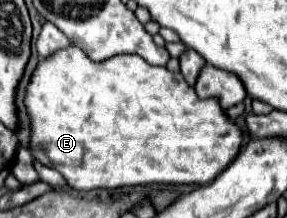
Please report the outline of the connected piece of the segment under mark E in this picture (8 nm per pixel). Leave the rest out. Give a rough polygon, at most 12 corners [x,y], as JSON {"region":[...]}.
{"region":[[76,45],[26,87],[76,191],[206,185],[242,131],[138,55]]}

